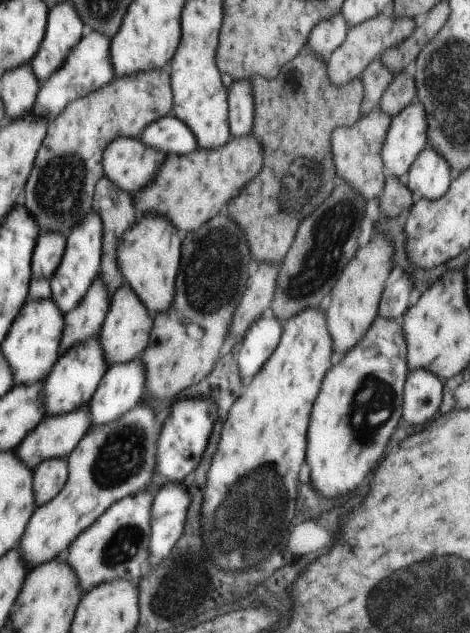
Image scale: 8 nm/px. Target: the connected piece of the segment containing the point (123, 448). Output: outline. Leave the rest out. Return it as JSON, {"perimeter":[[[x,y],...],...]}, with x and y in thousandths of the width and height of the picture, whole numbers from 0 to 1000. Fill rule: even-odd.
{"perimeter":[[[302,638],[245,667],[191,676],[149,714],[147,755],[111,790],[77,803],[55,831],[55,850],[43,856],[47,882],[64,888],[64,897],[134,877],[166,844],[198,829],[234,799],[311,774],[332,741],[332,698],[345,670],[332,676],[330,656]]]}

